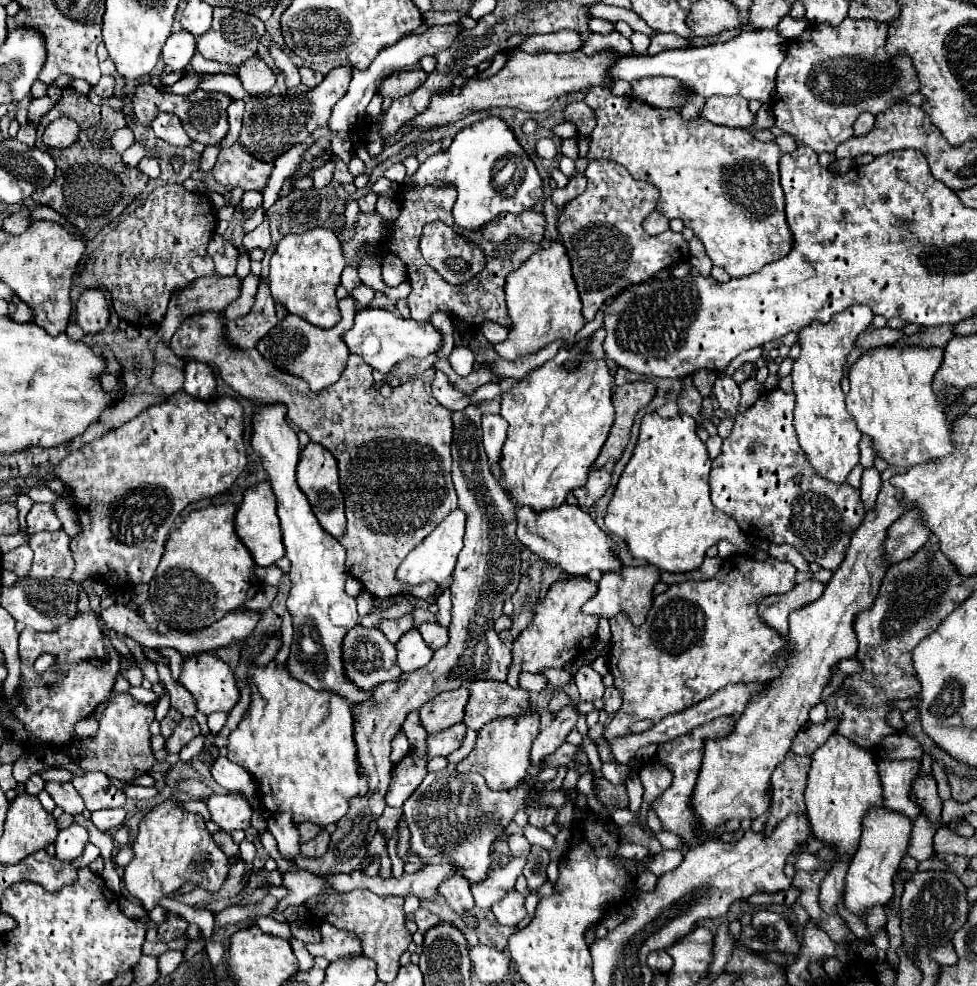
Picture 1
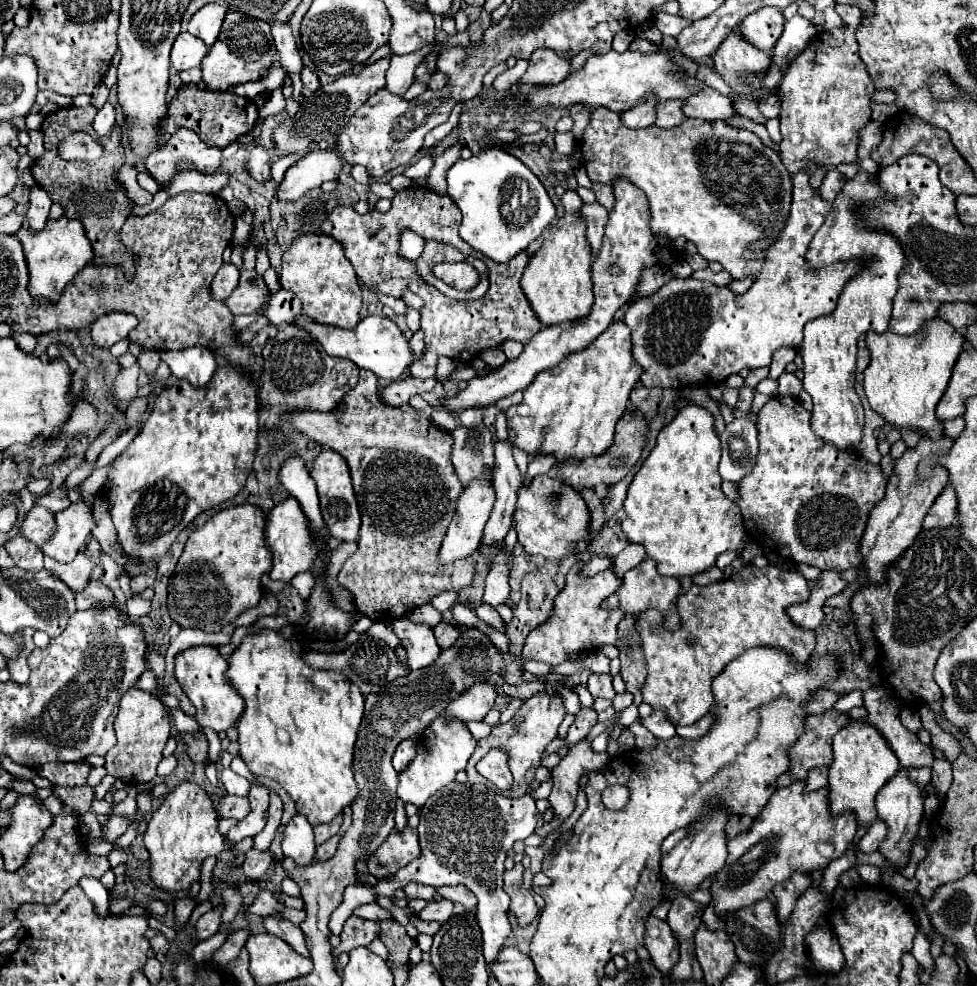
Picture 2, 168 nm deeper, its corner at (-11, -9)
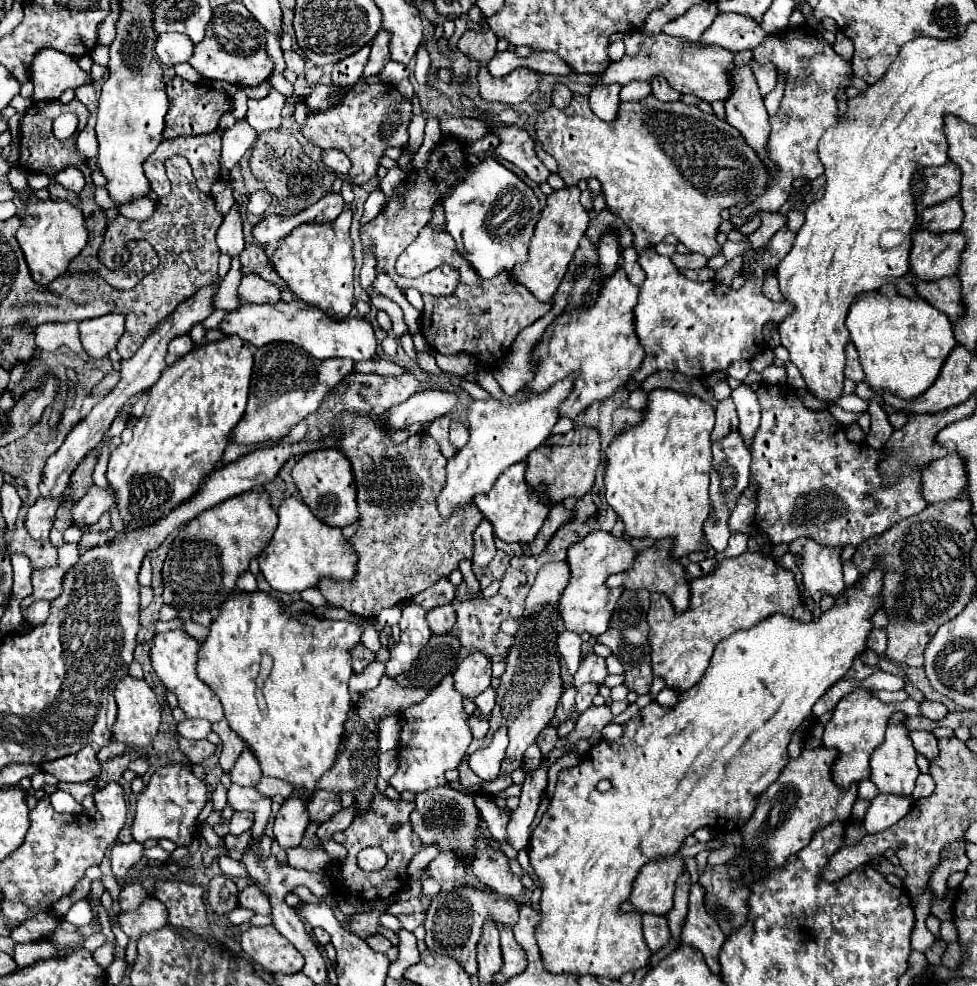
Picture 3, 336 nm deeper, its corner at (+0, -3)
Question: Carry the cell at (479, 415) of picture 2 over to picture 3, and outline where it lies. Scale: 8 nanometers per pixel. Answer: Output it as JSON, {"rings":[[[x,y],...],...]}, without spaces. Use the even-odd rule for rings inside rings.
{"rings":[[[451,423],[451,445],[455,447],[455,449],[461,449],[465,443],[467,443],[467,439],[469,439],[469,431],[465,429],[465,425],[463,423]]]}

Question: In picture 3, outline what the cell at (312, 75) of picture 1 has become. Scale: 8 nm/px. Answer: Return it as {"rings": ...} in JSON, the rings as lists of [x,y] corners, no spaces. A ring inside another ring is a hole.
{"rings":[[[283,51],[283,59],[285,59],[289,71],[295,71],[297,75],[303,73],[305,67],[303,67],[303,59],[301,59],[299,53],[295,53],[295,51]]]}

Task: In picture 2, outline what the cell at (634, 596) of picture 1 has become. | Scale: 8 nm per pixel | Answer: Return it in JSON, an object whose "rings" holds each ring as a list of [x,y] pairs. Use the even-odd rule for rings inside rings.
{"rings":[[[644,559],[638,567],[630,569],[624,577],[622,577],[622,587],[612,593],[606,601],[604,601],[604,609],[620,609],[624,613],[642,613],[648,609],[656,609],[664,615],[664,623],[670,625],[670,631],[676,631],[680,627],[680,617],[676,613],[676,597],[680,595],[680,583],[676,577],[664,577],[656,571],[656,563],[652,559]]]}

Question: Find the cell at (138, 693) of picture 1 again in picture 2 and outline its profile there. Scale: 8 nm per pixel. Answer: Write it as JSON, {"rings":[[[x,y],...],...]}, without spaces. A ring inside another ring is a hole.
{"rings":[[[180,707],[168,709],[168,713],[170,713],[170,717],[172,717],[172,721],[174,721],[174,727],[176,727],[178,731],[198,731],[198,729],[200,729],[200,725],[196,723],[196,719],[190,717],[190,715],[186,715]]]}

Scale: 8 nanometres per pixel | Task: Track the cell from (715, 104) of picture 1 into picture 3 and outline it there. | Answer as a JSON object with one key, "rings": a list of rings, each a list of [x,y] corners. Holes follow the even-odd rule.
{"rings":[[[657,77],[657,81],[651,81],[651,89],[653,89],[653,95],[661,101],[679,101],[679,95],[681,95],[675,89],[671,89],[669,85],[665,85],[661,77]]]}

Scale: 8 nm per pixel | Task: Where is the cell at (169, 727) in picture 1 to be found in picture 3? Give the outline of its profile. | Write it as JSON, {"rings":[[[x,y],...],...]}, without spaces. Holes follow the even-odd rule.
{"rings":[[[179,739],[179,749],[185,753],[185,757],[191,763],[201,763],[203,759],[207,759],[209,755],[213,755],[215,745],[211,745],[207,739],[201,741],[189,741],[189,739]]]}

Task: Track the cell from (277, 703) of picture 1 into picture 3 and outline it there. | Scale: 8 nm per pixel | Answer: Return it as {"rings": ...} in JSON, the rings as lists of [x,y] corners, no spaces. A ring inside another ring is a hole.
{"rings":[[[263,591],[231,595],[209,625],[207,639],[199,645],[197,675],[221,699],[231,729],[253,749],[261,763],[263,775],[289,781],[295,787],[305,787],[307,795],[301,795],[299,791],[293,795],[309,801],[315,791],[315,783],[333,767],[337,759],[343,723],[347,719],[347,711],[351,709],[347,685],[353,669],[349,651],[353,645],[361,643],[363,627],[369,627],[373,621],[363,619],[363,625],[357,625],[351,621],[319,619],[313,613],[289,615],[283,609],[285,605],[281,601],[265,595]],[[263,651],[273,657],[273,669],[269,677],[257,685]]]}

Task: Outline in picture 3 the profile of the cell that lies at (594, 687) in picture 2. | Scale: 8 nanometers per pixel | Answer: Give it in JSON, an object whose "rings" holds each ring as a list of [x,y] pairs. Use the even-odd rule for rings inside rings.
{"rings":[[[589,655],[587,659],[581,661],[579,665],[579,671],[575,673],[573,677],[573,685],[575,687],[581,687],[583,683],[603,683],[603,679],[607,677],[607,665],[605,665],[605,659],[599,657],[599,655]]]}

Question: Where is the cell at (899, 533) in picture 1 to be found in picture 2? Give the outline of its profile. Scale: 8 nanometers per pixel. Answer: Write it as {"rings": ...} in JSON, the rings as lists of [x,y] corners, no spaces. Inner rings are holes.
{"rings":[[[950,485],[944,487],[944,491],[938,495],[934,505],[924,517],[922,529],[930,531],[934,527],[950,527],[956,521],[956,495]]]}

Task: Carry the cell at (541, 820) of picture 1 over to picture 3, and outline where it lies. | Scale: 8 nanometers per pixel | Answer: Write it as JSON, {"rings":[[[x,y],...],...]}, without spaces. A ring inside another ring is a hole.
{"rings":[[[609,705],[589,707],[585,713],[581,713],[579,721],[575,723],[575,729],[569,733],[567,747],[571,747],[579,739],[587,739],[593,733],[599,733],[607,723],[611,723],[611,719],[613,719],[613,713],[611,713]]]}

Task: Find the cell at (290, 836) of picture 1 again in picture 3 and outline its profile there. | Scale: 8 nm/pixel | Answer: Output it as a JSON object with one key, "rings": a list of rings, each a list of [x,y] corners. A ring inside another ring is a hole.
{"rings":[[[287,797],[273,821],[273,833],[281,847],[297,847],[301,845],[303,831],[309,823],[307,803],[299,797]]]}

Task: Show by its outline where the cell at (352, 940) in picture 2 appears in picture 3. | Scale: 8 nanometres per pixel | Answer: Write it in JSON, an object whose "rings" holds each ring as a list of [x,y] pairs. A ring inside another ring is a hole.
{"rings":[[[371,911],[371,913],[355,915],[353,921],[349,925],[345,925],[345,929],[357,933],[363,939],[367,939],[369,935],[377,933],[377,925],[379,925],[379,911]]]}

